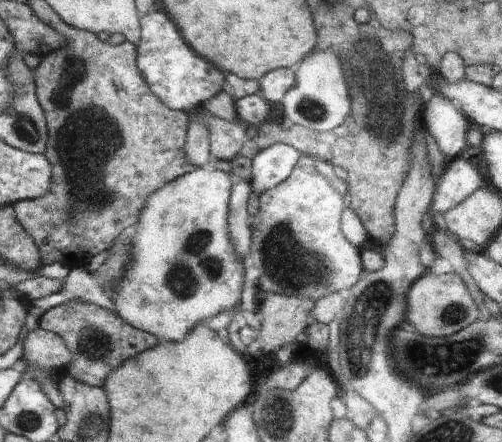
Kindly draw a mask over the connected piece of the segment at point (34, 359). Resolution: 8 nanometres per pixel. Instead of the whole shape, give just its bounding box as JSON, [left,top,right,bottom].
[22,327,72,385]

